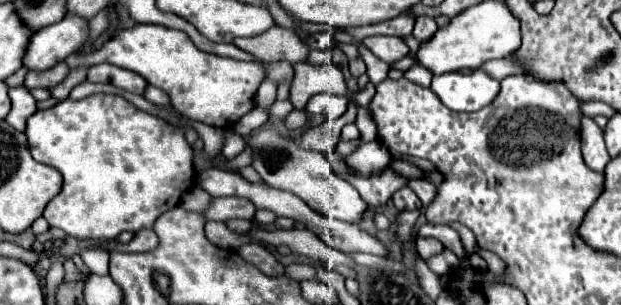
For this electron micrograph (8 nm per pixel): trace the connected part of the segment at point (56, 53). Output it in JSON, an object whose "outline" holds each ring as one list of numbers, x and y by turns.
{"outline":[[67,16,35,32,23,56,23,66,33,72,43,72,63,62,71,52,77,52,87,38,87,22,79,16]]}

